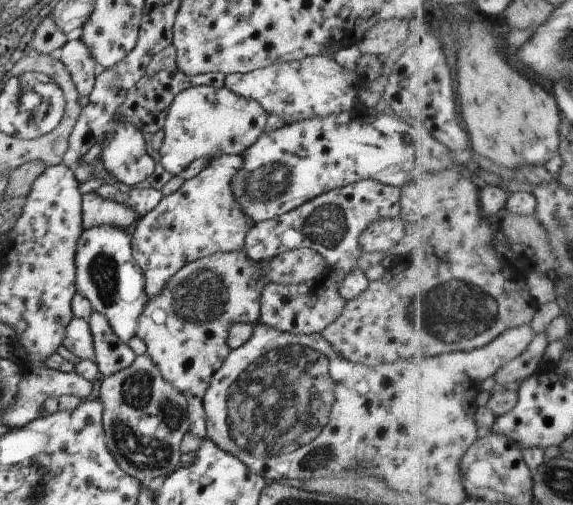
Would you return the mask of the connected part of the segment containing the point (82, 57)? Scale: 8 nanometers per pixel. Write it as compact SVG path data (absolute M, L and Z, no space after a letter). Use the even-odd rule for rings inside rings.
M77 37L66 41L60 47L59 61L70 73L78 94L88 96L91 93L95 76L99 70L83 40Z

